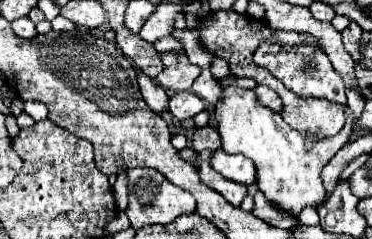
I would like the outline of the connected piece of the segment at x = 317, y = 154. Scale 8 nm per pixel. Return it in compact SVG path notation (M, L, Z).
M226 87L224 99L216 105L216 121L222 137L222 149L230 155L242 153L254 161L256 167L256 187L264 197L280 211L286 211L292 217L298 217L304 207L320 207L324 201L324 185L320 179L322 167L342 149L352 133L354 115L350 107L344 107L346 125L334 137L318 141L310 151L304 147L304 133L294 131L284 123L278 111L272 111L256 101L256 95L250 89Z

